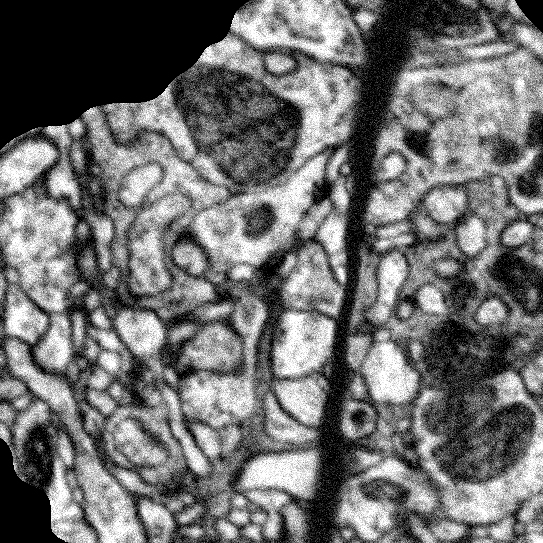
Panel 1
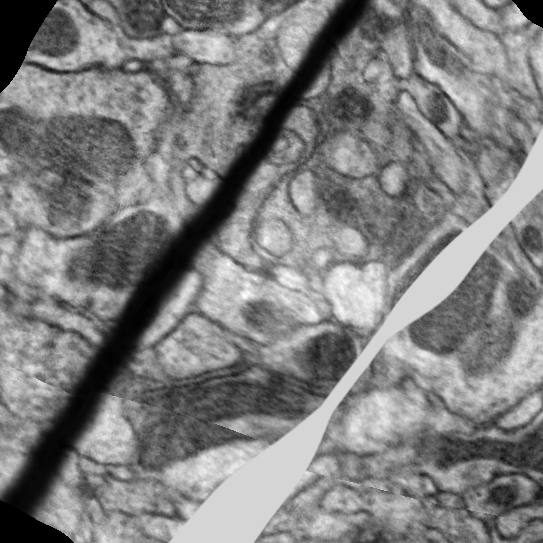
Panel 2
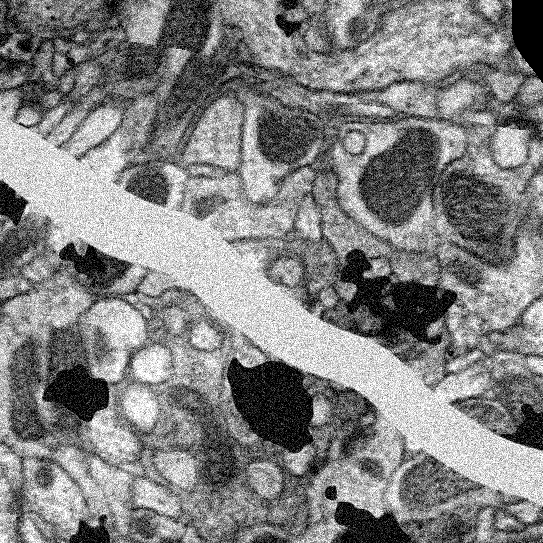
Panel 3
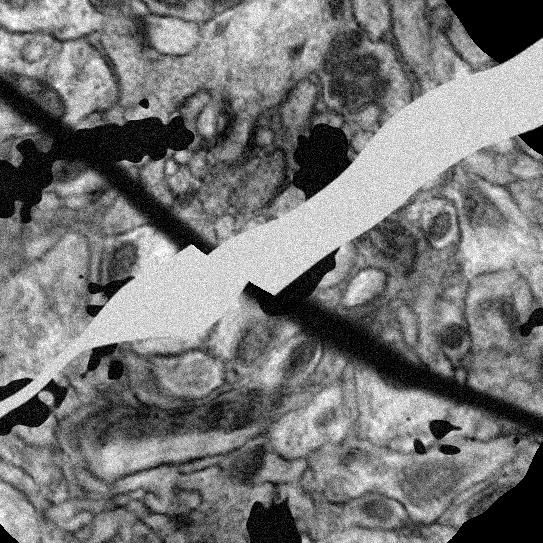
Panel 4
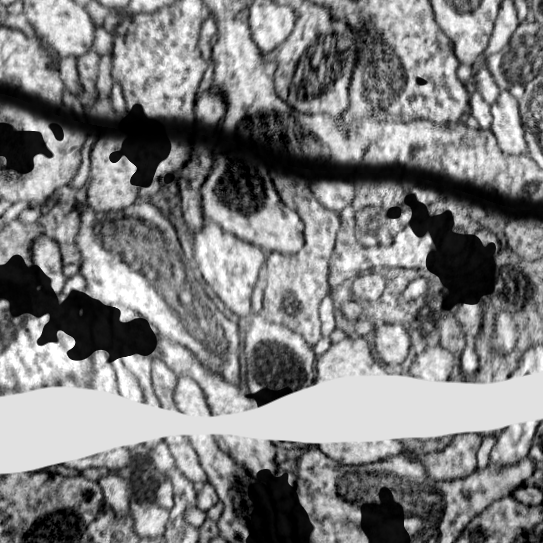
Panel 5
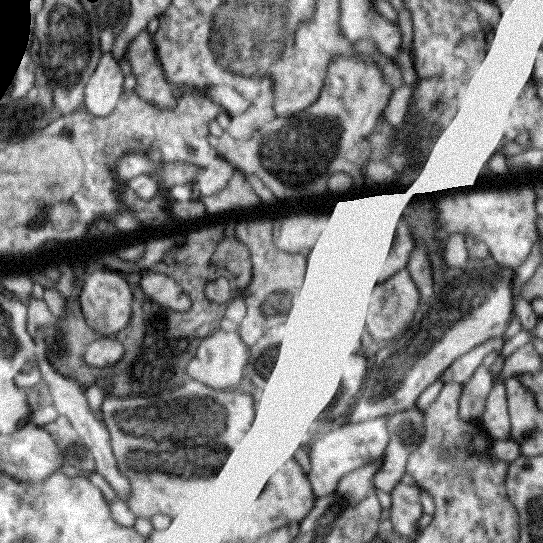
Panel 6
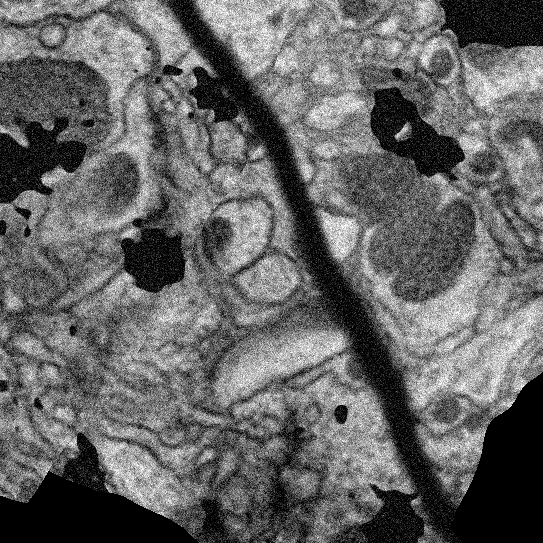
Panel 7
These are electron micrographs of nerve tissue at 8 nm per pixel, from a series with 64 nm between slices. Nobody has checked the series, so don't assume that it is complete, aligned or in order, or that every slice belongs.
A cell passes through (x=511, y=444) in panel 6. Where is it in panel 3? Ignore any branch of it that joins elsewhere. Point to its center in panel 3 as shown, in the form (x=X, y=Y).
(x=7, y=80)

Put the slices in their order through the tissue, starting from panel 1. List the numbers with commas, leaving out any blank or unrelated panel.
1, 7, 4, 6, 2, 5, 3

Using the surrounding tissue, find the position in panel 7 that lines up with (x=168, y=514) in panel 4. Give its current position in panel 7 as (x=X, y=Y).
(x=287, y=433)

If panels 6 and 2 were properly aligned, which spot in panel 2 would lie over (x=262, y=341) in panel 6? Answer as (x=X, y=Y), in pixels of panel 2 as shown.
(x=318, y=328)

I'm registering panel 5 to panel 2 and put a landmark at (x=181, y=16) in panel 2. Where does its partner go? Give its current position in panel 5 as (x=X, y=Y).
(x=529, y=102)

